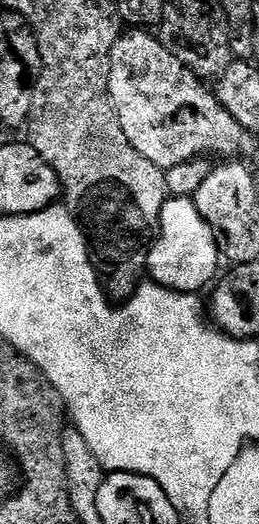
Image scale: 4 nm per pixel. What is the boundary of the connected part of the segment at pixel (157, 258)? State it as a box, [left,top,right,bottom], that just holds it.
[147,196,218,293]

